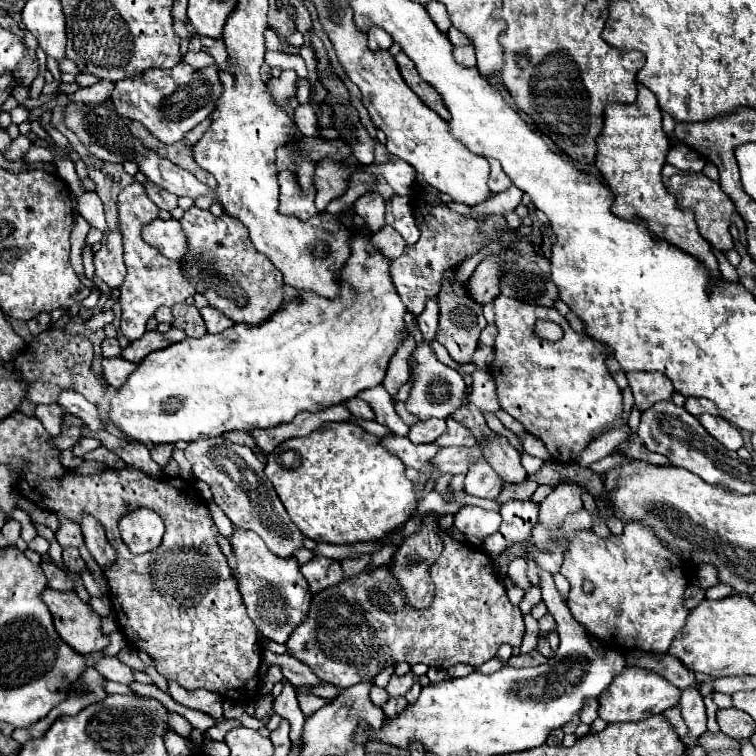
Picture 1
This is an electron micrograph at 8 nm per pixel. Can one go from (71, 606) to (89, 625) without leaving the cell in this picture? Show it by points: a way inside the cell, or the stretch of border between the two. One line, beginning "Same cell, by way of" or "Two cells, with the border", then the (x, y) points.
Same cell, by way of (83, 615)

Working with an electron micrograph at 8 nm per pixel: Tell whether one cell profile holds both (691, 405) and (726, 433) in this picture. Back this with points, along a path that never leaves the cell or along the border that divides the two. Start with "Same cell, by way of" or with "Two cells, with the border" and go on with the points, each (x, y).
Two cells, with the border (698, 418), (701, 415), (704, 415), (705, 413), (708, 413), (710, 416), (719, 416)

